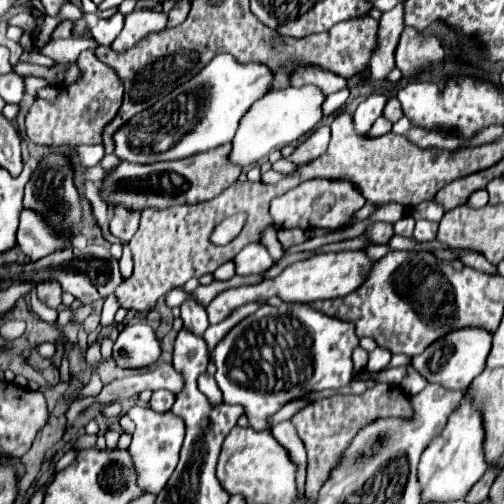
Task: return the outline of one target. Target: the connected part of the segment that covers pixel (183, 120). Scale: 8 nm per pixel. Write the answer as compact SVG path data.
M229 54L217 56L189 82L181 84L169 96L157 100L151 108L125 122L113 134L115 156L125 162L153 164L189 158L197 152L229 144L235 136L241 116L255 100L267 94L271 80L273 76L263 64L239 64Z

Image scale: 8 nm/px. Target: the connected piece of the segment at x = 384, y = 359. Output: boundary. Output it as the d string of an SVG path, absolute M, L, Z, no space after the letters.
M377 346L377 348L369 354L369 364L367 364L367 368L373 370L373 372L381 372L381 370L391 362L391 356L393 356L391 350Z

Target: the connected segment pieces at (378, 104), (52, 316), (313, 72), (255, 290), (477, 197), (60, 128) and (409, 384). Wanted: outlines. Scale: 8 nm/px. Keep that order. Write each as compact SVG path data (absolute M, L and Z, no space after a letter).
M371 94L357 106L353 114L353 126L357 134L365 134L371 128L371 124L381 116L385 102L387 98L383 94Z
M33 289L30 294L30 302L32 310L39 316L40 319L49 322L50 324L57 326L57 315L58 312L55 309L48 308L43 304L37 297L36 290Z
M297 68L291 76L291 84L293 86L301 86L301 84L313 84L317 88L321 88L325 94L333 94L333 92L339 92L343 88L347 88L347 80L333 74L333 72L327 72L327 70L321 70L321 68Z
M355 250L355 252L327 252L327 254L315 254L309 260L295 262L287 266L279 276L267 278L259 284L253 286L239 286L239 288L229 288L221 294L217 294L211 304L207 306L209 314L209 324L219 324L223 322L233 310L239 306L245 306L249 302L259 302L267 304L269 298L277 296L283 302L315 302L315 300L327 300L327 298L341 298L359 288L373 266L373 260L365 256L365 252Z
M477 190L477 192L473 192L473 196L469 196L467 206L471 206L471 208L483 208L487 202L489 202L489 194L485 190Z
M91 50L81 52L77 58L81 76L77 82L59 86L55 100L37 98L25 116L27 136L33 144L53 144L53 146L71 146L71 144L101 144L103 126L109 124L123 100L123 82L113 68L101 64Z
M412 365L407 367L407 375L401 383L401 387L408 394L417 394L428 384L427 380L413 368Z

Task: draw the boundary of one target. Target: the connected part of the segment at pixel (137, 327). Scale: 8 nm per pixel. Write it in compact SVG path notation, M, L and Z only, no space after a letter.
M137 322L121 330L113 346L113 360L119 368L145 368L157 362L161 352L155 330L145 322Z

